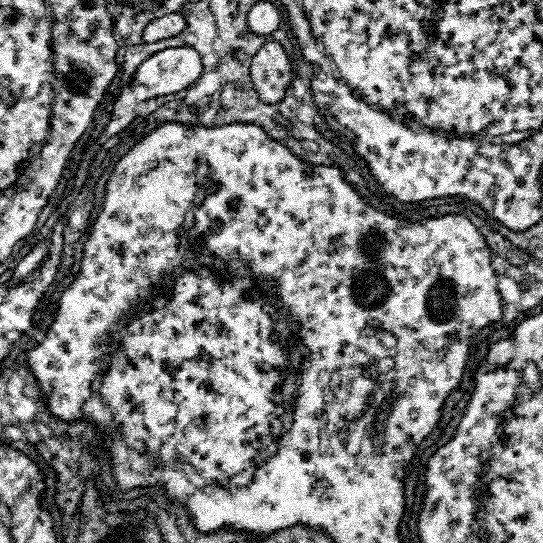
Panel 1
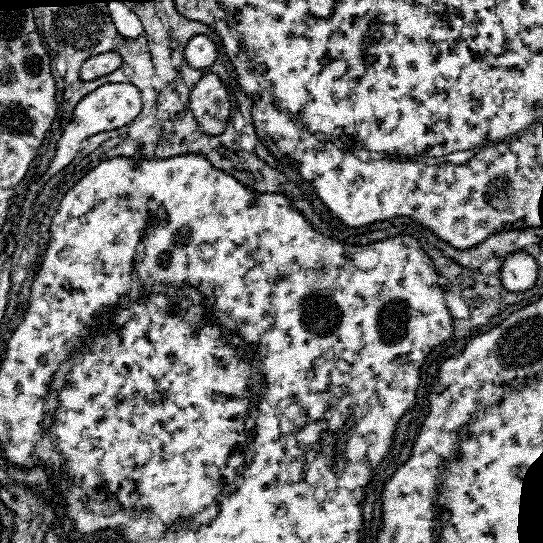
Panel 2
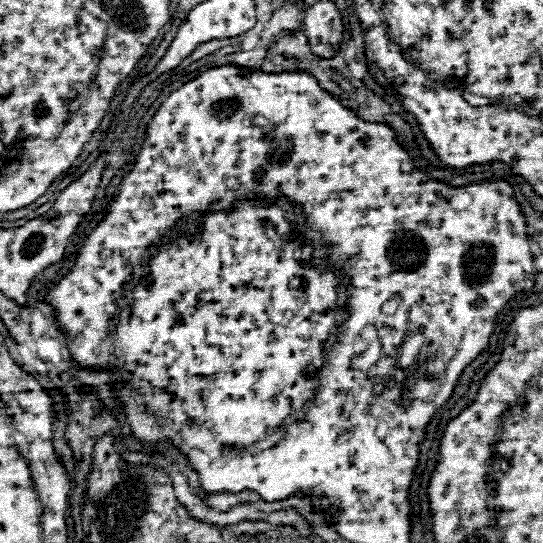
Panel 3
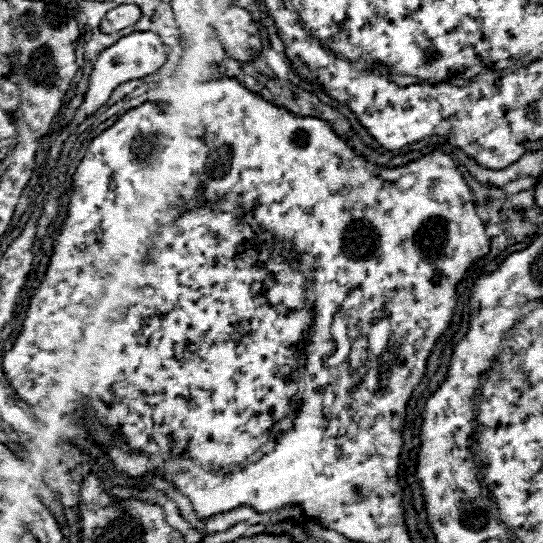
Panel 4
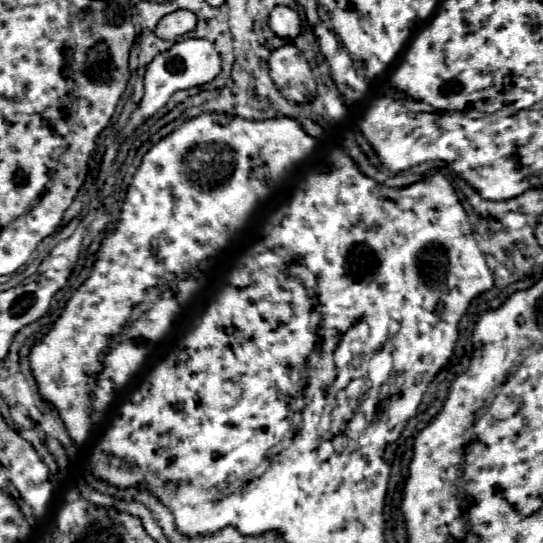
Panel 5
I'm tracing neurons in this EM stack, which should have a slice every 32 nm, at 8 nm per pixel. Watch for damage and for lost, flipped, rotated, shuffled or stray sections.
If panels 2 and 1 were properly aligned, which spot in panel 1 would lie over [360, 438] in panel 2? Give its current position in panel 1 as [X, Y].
[403, 413]

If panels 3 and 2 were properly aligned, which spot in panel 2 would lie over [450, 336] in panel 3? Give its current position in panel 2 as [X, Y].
[375, 394]

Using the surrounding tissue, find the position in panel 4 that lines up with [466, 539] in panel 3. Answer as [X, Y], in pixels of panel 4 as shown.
[465, 515]

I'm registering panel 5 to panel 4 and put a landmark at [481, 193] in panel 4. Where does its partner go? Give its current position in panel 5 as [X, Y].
[481, 224]

